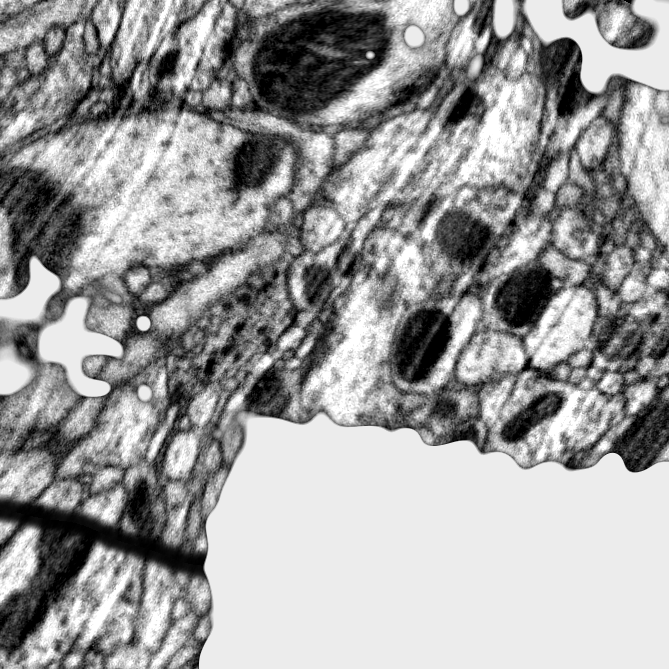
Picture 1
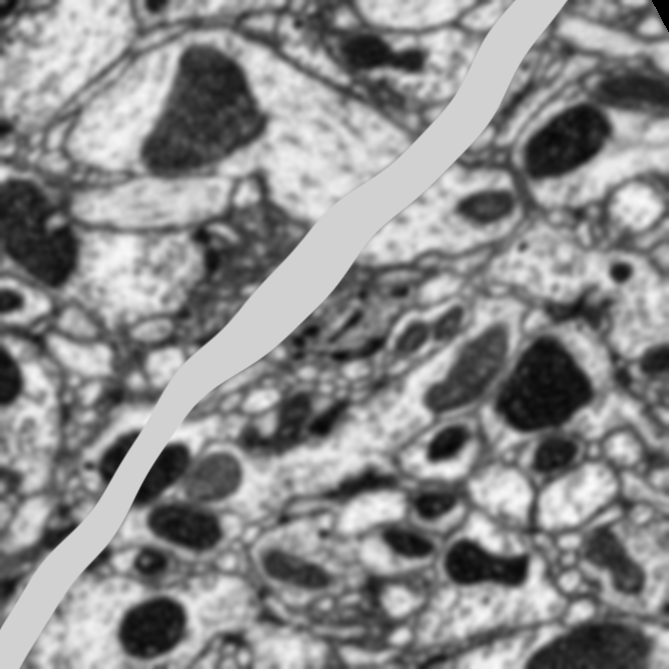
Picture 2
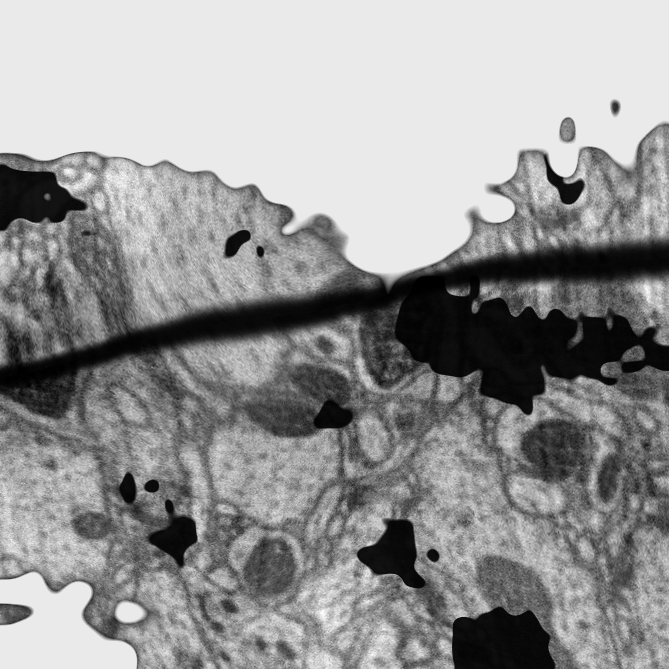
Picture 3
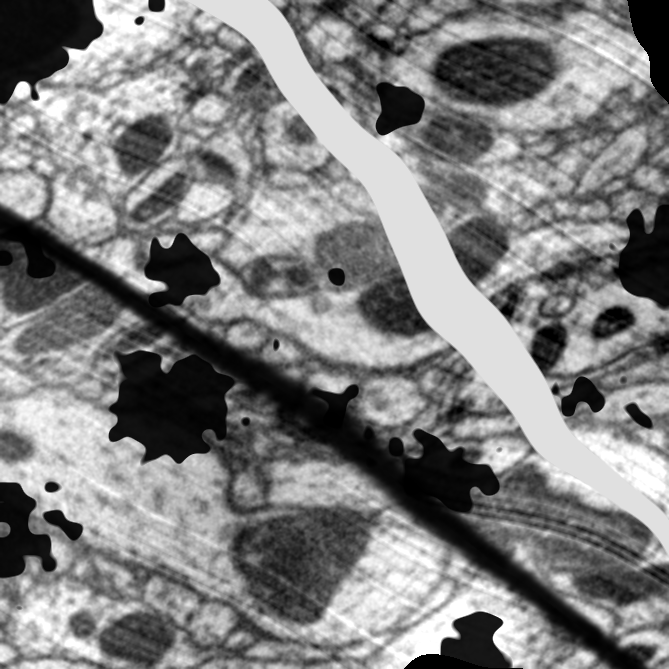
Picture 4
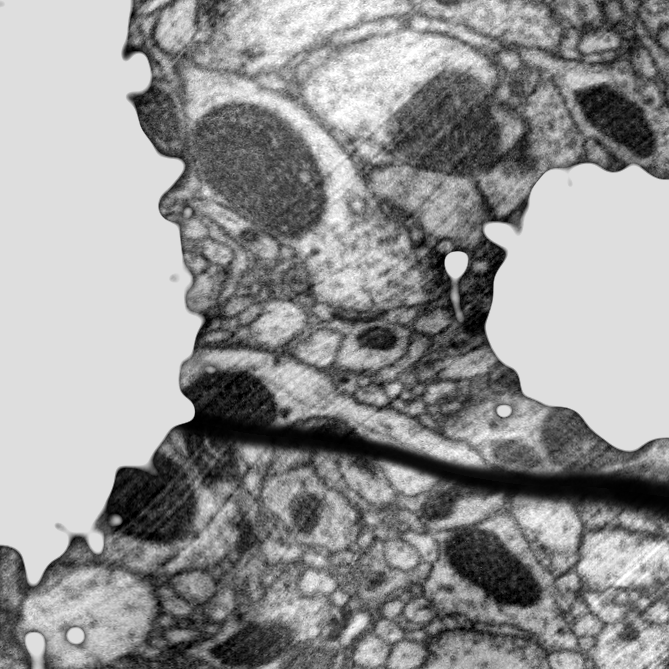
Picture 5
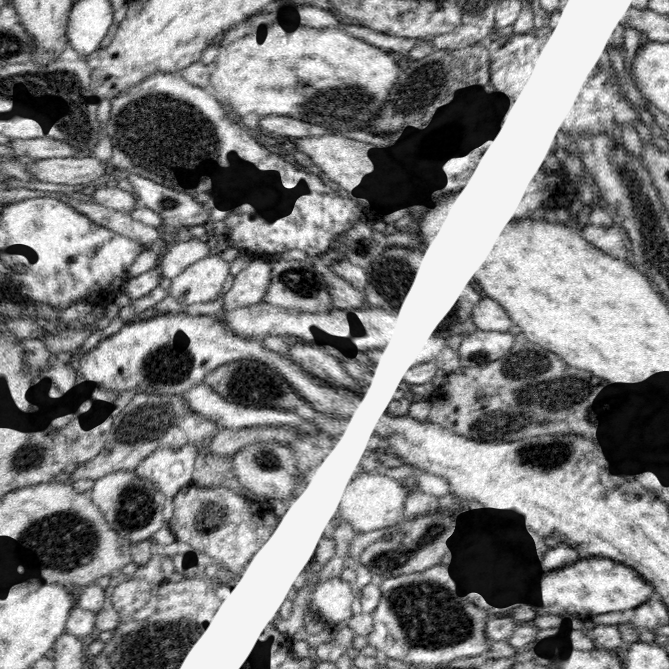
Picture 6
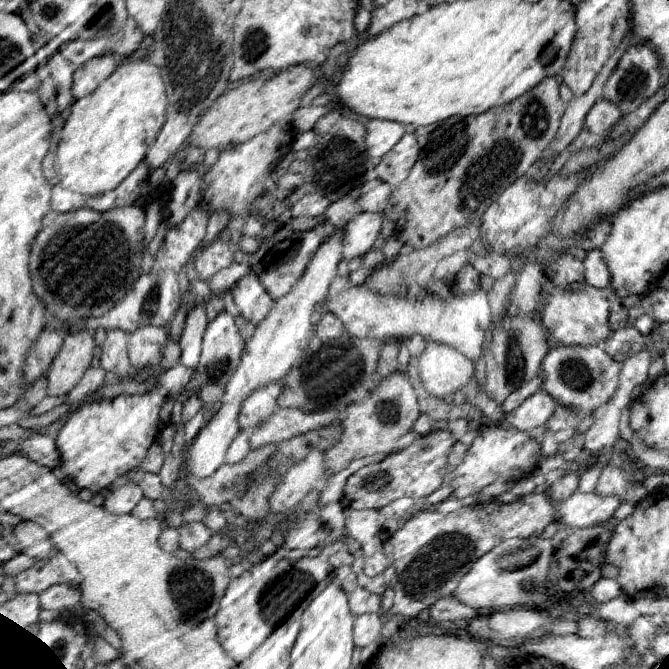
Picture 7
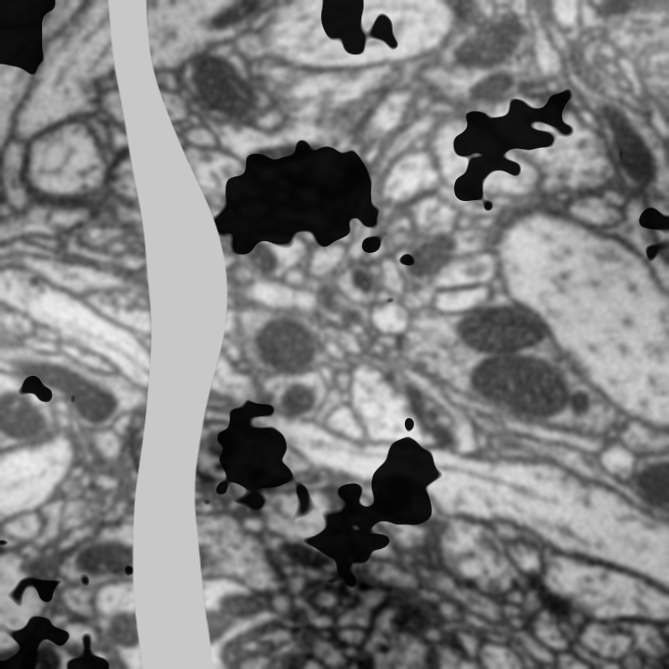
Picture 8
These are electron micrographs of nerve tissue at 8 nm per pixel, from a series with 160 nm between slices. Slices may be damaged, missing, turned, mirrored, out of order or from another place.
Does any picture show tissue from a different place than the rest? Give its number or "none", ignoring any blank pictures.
3

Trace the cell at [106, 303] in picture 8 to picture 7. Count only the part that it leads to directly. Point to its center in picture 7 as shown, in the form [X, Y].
[287, 423]

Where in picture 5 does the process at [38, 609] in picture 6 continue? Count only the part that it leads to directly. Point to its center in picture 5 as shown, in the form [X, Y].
[72, 621]

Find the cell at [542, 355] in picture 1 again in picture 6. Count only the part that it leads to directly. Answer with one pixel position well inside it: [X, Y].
[591, 587]

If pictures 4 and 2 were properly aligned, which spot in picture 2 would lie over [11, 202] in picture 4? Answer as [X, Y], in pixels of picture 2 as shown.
[576, 498]

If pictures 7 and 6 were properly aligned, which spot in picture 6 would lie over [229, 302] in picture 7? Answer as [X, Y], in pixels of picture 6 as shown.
[247, 264]

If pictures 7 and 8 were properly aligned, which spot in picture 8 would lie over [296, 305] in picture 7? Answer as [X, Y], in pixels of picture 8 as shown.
[325, 302]

